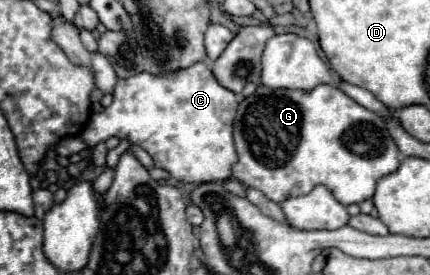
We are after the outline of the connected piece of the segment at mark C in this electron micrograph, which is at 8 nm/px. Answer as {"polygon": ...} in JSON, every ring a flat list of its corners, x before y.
{"polygon":[[206,61,172,73,154,75,144,71,118,79,112,95,112,105,94,113,80,133,88,149,108,137,120,137,140,145,154,159,154,167,168,171,176,181,208,183,230,177,230,167,236,163,232,121,238,97,216,81]]}

